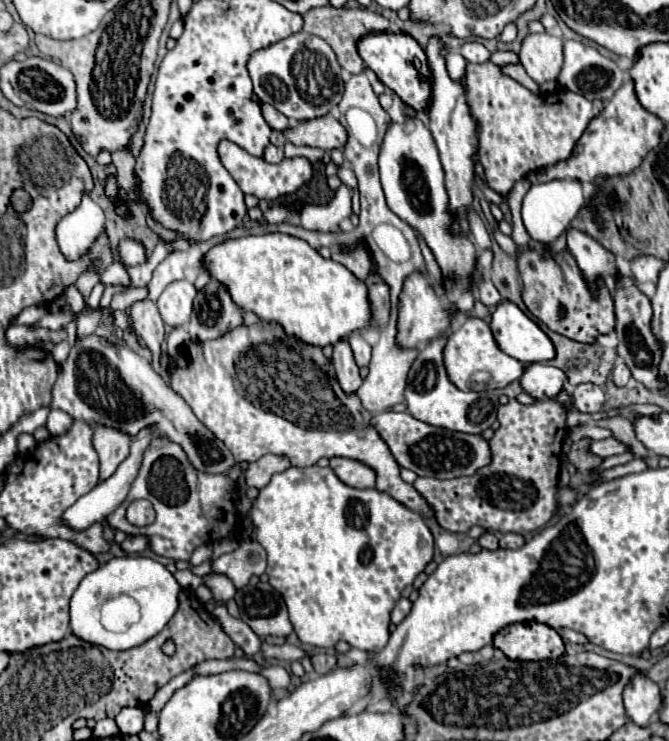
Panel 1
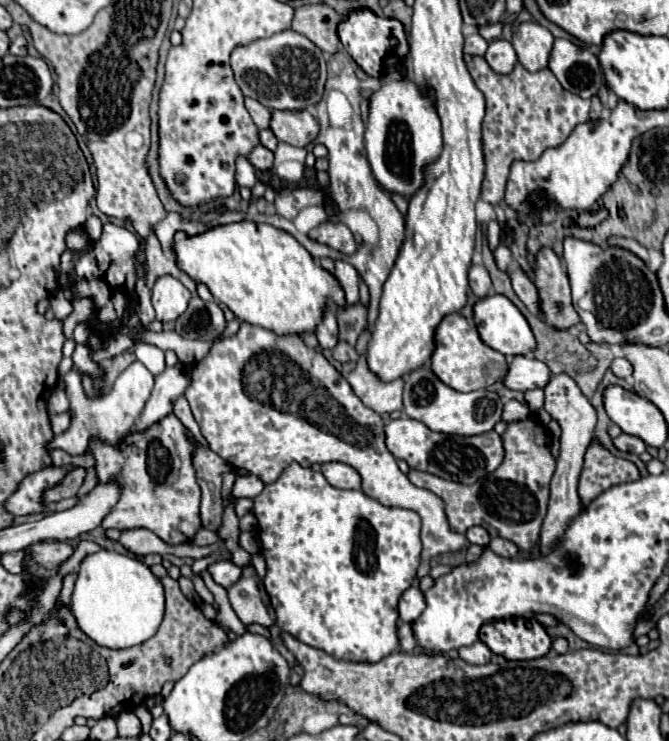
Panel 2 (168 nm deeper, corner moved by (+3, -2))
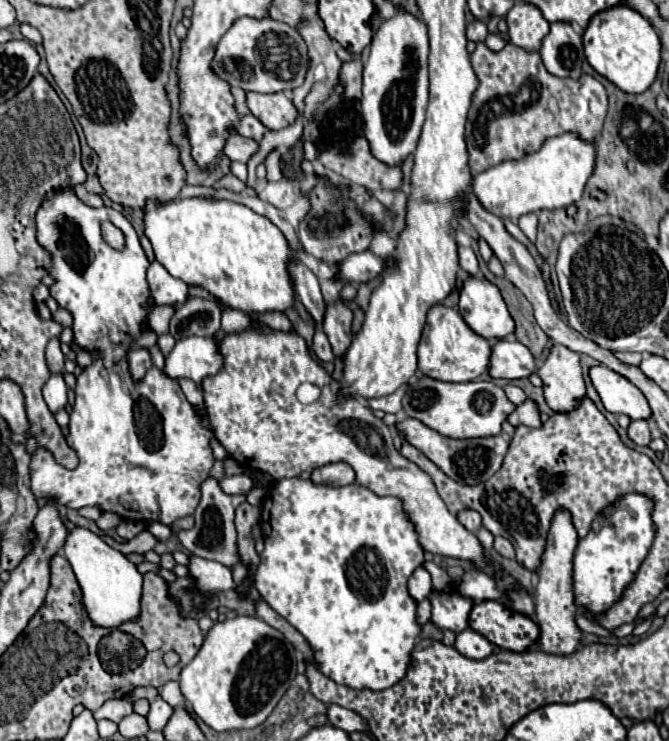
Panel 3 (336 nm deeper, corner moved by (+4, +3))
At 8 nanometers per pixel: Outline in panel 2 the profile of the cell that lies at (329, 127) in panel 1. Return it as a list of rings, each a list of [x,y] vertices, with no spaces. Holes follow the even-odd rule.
[[[271,111],[271,131],[283,143],[307,147],[319,133],[319,125],[309,111]]]

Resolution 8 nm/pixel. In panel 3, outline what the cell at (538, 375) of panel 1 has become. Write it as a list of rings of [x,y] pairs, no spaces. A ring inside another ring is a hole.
[[[516,338],[498,340],[492,348],[492,360],[490,360],[490,376],[492,378],[506,378],[506,380],[518,380],[528,378],[536,372],[536,360],[532,352],[516,342]]]

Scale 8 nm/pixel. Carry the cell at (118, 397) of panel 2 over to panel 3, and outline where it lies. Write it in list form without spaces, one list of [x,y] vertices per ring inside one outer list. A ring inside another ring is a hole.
[[[134,348],[128,352],[128,366],[130,366],[130,376],[134,382],[140,382],[144,378],[144,374],[150,370],[152,362],[150,362],[150,354],[148,350],[142,348]]]

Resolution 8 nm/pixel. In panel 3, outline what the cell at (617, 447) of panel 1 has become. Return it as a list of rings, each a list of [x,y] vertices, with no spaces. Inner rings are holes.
[[[634,420],[628,426],[628,438],[638,444],[638,446],[648,446],[650,444],[650,430],[646,420]]]

